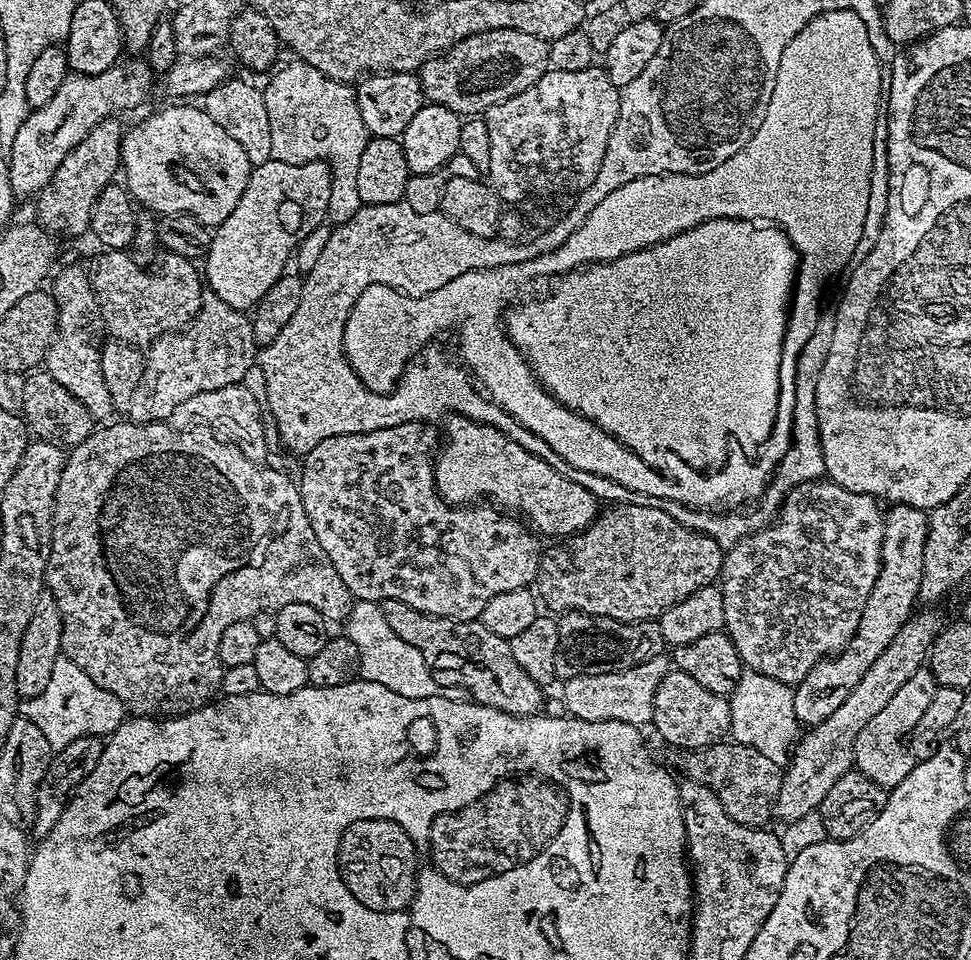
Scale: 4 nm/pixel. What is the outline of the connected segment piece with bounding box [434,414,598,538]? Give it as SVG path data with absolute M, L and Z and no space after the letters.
M455 414L449 415L446 423L448 433L445 436L443 433L442 447L434 460L436 489L446 503L464 506L487 498L509 513L522 514L544 538L567 538L589 528L596 519L598 501L595 494L586 490L586 486L578 486L571 475L563 476L558 469L552 468L556 467L553 461L530 454L530 450L522 450L518 442L506 438L506 434L494 426Z

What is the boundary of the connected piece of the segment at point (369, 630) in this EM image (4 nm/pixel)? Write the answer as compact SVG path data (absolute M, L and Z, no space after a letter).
M356 600L347 620L343 621L342 632L350 642L354 642L354 646L358 646L360 676L363 679L378 682L378 686L386 686L386 690L394 690L394 694L402 694L402 698L441 695L440 683L426 666L422 654L418 654L410 642L402 642L402 638L394 634L394 629L386 622L383 607L377 601Z

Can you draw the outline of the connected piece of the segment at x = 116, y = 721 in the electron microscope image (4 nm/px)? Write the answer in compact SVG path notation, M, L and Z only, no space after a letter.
M62 658L54 662L54 674L50 674L46 690L23 701L22 715L46 734L46 742L50 742L53 750L59 750L74 742L74 738L111 736L124 723L126 709L122 701L110 694L110 690L102 690L86 670L78 670L74 662Z

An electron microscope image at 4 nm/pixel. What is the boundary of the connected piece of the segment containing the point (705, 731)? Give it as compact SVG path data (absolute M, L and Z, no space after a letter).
M670 670L654 694L654 714L652 724L656 732L668 744L680 748L676 750L695 750L715 744L720 736L729 731L732 719L728 709L728 700L723 696L706 690L706 686L694 682L690 674L679 670Z

